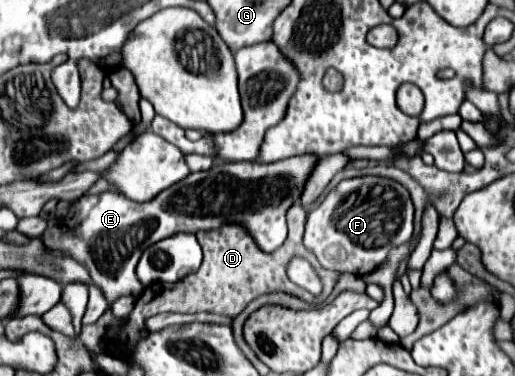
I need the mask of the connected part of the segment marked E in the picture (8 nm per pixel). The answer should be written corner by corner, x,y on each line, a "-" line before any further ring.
306,153
268,165
250,161
216,161
212,169
190,173
184,181
166,189
164,193
160,193
160,197
156,197
156,201
150,201
148,205
136,205
122,193
100,193
82,197
70,207
70,213
66,217
50,221
40,239
44,245
48,245
48,249
68,251
76,261
84,263
90,271
92,281
96,281
104,289
108,303
112,303
120,295
138,297
144,291
144,285
136,277
136,263
142,251
152,243
172,237
172,233
198,233
236,223
248,231
248,235
262,251
272,253
286,241
286,213
296,201
300,201
302,191
302,205
312,207
324,193
328,183
334,179
334,175
346,169
348,163
352,163
352,159
346,157
346,153
324,155
322,159
320,155

